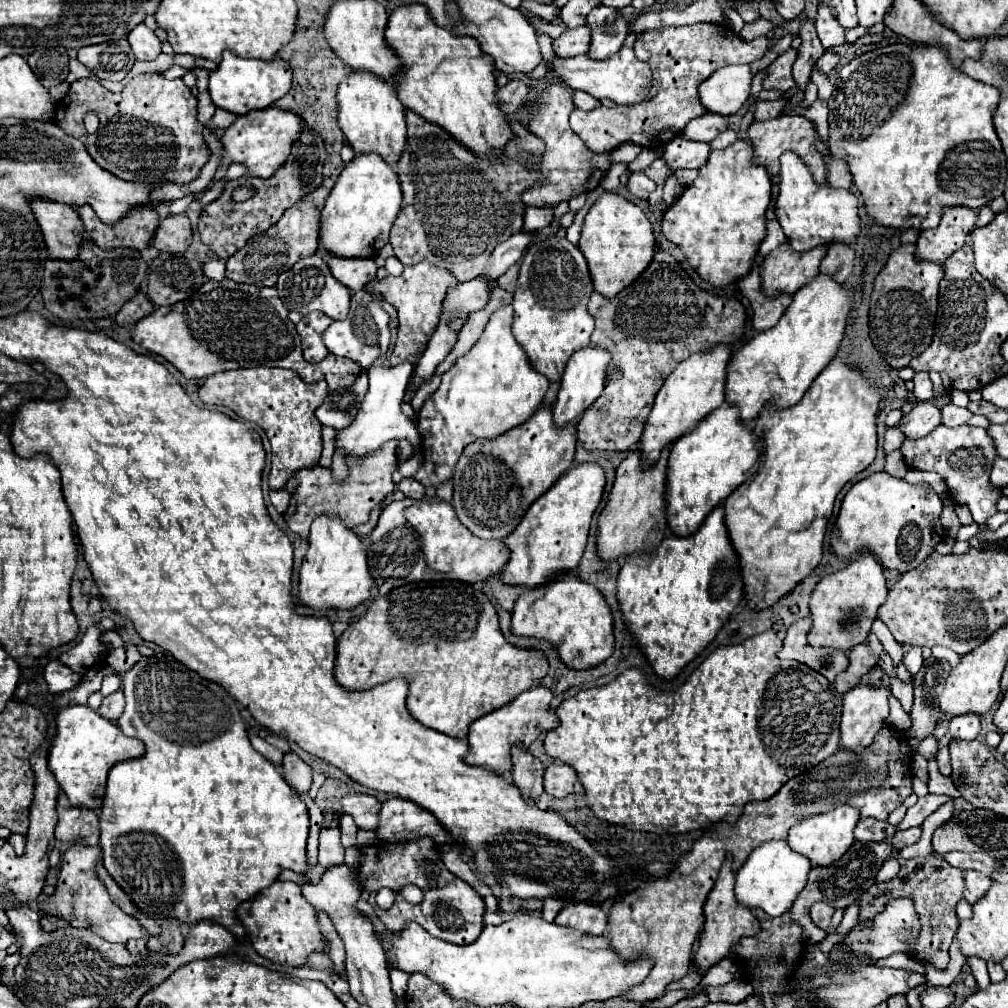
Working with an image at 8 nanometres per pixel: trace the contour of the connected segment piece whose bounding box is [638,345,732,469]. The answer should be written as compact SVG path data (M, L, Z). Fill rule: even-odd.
M718 345L716 349L688 357L672 371L672 375L666 379L666 383L656 393L654 407L644 423L644 431L638 441L644 469L652 467L660 459L660 453L664 447L672 445L676 439L686 435L708 413L712 413L714 409L718 409L724 403L726 365L730 361L730 355L732 355L732 349L728 345Z

